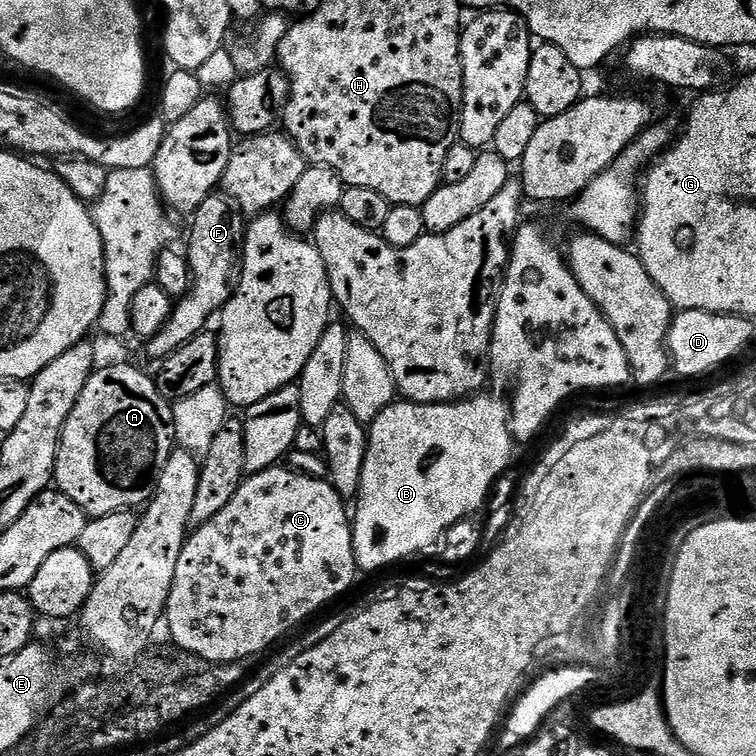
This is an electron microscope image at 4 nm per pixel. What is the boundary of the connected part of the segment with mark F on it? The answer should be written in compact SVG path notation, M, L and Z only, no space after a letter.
M213 194L198 206L196 212L191 213L192 229L188 232L188 248L186 255L188 257L188 269L192 272L190 287L183 296L175 301L172 309L172 316L162 326L162 330L156 336L147 341L148 352L153 356L156 362L165 360L165 358L179 350L183 344L188 344L198 335L209 327L208 319L215 317L228 303L228 299L235 294L236 287L240 281L240 265L244 259L244 234L246 231L246 220L243 215L234 207L231 200L223 194Z

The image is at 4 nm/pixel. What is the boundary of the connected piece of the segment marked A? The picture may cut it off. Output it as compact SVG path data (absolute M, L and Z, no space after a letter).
M112 364L109 368L97 367L91 378L86 382L82 394L78 394L78 402L74 402L74 410L70 410L70 418L66 418L66 426L60 435L60 449L56 455L55 487L59 491L66 493L89 518L139 509L151 500L152 494L156 490L156 479L160 476L162 466L166 466L166 458L170 458L175 438L176 431L174 430L172 404L160 393L155 379L149 373L147 376L142 369L135 368L132 364Z

